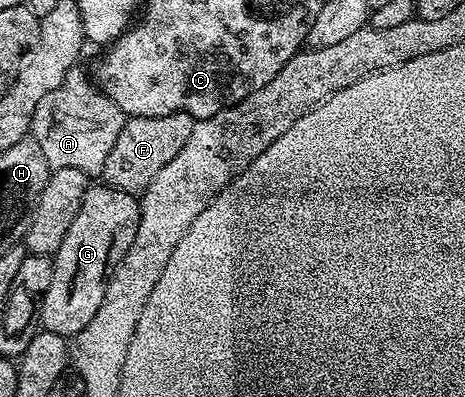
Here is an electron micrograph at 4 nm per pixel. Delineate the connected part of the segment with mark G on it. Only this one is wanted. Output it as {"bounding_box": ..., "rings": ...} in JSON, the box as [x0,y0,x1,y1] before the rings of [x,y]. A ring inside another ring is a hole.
{"bounding_box":[40,184,140,339],"rings":[[[107,184],[89,185],[86,196],[82,200],[82,208],[78,208],[78,216],[74,216],[74,224],[66,231],[66,240],[56,250],[52,258],[54,276],[50,279],[50,289],[40,305],[40,324],[43,329],[71,339],[90,320],[94,320],[94,312],[102,305],[102,296],[106,296],[106,284],[112,277],[112,269],[126,256],[130,244],[134,244],[134,236],[138,232],[140,219],[140,198],[135,194],[127,194]]]}

